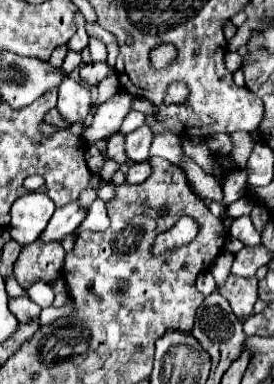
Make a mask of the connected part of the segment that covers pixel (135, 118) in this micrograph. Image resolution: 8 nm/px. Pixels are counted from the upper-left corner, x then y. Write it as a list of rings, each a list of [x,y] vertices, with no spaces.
[[[131,110],[123,120],[119,131],[126,135],[144,125],[144,121],[146,121],[144,113]]]

